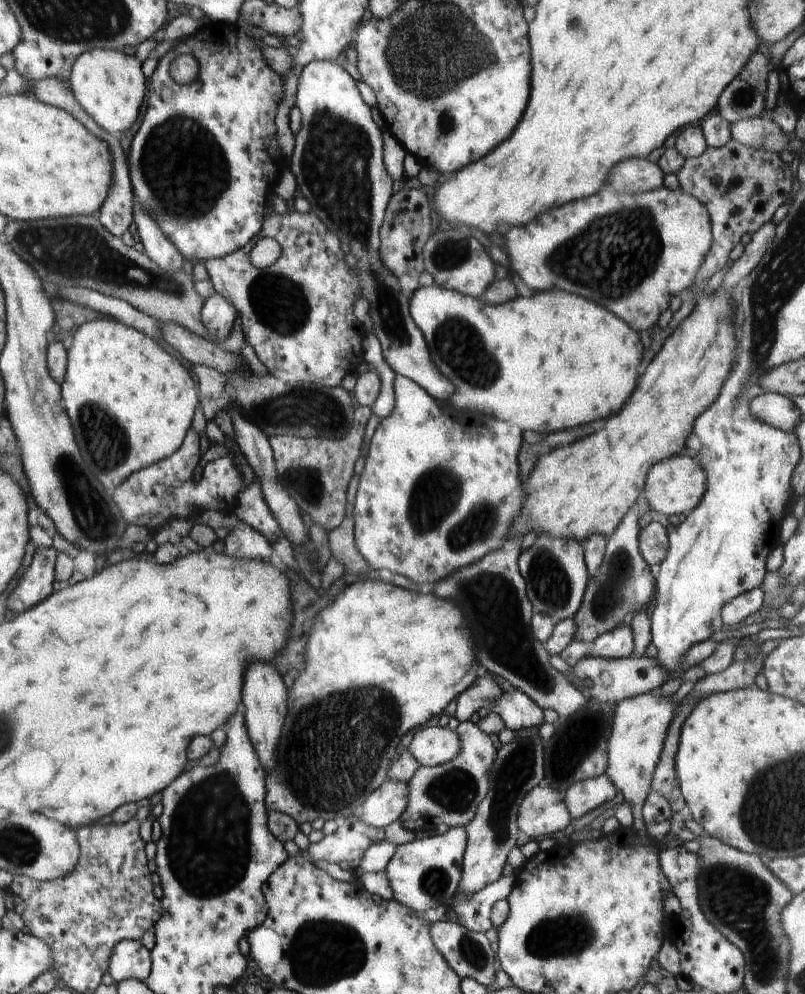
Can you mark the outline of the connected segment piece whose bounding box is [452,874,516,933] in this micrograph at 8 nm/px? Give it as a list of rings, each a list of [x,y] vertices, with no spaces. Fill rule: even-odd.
[[[516,875],[502,876],[472,896],[453,896],[452,908],[458,916],[458,924],[474,932],[490,930],[493,927],[490,920],[492,906],[500,899],[507,899],[515,883]]]

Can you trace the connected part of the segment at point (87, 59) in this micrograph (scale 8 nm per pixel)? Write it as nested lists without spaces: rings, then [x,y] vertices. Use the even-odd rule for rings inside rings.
[[[94,48],[84,52],[75,61],[69,79],[78,104],[90,115],[96,124],[108,132],[126,132],[138,118],[140,104],[146,96],[146,84],[135,55],[120,54],[114,50]]]

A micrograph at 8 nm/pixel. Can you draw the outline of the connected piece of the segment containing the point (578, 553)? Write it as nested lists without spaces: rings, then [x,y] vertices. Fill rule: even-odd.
[[[538,534],[534,546],[520,552],[518,568],[526,583],[528,600],[536,613],[546,614],[555,619],[556,623],[574,618],[584,598],[589,578],[582,542]]]

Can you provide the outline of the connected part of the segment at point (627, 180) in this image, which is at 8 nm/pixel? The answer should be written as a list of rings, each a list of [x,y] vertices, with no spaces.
[[[628,158],[612,168],[610,184],[620,188],[622,194],[648,192],[664,187],[664,175],[658,163],[653,164],[648,159]]]

